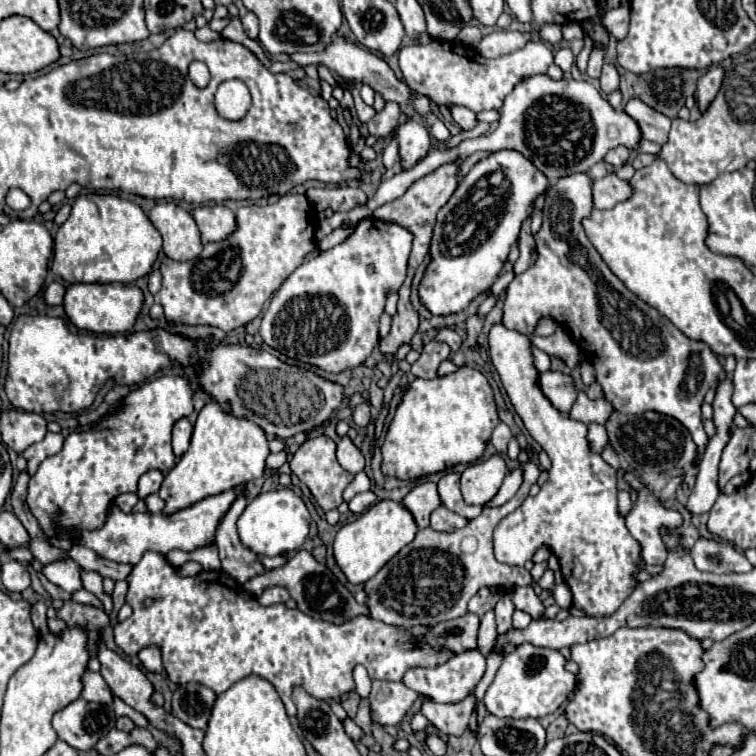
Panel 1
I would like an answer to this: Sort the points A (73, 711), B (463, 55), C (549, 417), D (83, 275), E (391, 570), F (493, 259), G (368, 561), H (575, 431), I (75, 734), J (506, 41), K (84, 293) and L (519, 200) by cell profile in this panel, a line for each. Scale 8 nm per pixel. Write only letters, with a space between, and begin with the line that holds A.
A I
B
C H
D
E
F L
G
J
K

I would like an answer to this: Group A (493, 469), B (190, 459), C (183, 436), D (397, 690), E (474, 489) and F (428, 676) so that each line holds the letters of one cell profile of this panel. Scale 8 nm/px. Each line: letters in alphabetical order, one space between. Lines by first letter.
A E
B
C
D
F

